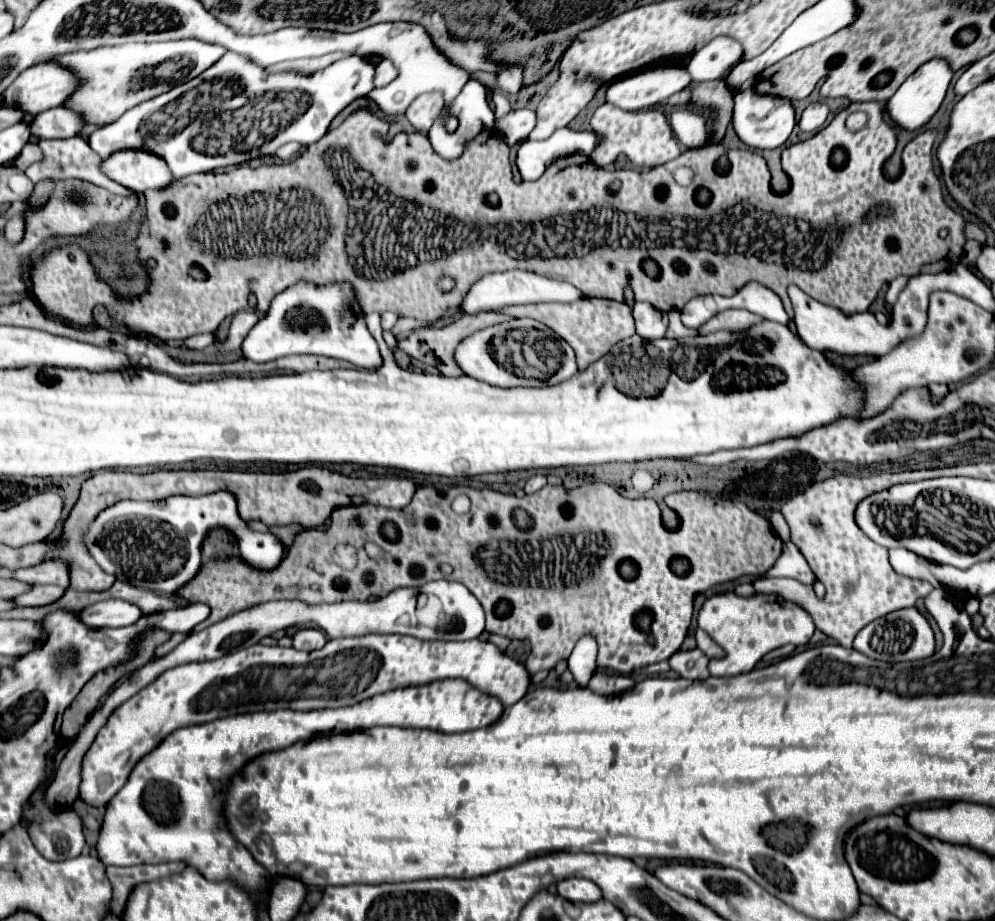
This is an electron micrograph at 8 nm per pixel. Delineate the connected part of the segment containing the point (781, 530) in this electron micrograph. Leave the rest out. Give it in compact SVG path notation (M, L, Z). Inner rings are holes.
M773 512L773 516L771 516L771 524L773 524L775 532L779 534L779 538L789 540L789 528L787 528L787 524L785 524L785 520L783 520L783 516L781 516L781 512Z

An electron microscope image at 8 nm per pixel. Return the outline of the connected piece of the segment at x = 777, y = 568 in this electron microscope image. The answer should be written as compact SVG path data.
M793 542L783 544L783 554L775 562L775 566L767 570L767 574L761 574L759 578L795 578L805 586L815 584L815 574L811 572L807 560Z

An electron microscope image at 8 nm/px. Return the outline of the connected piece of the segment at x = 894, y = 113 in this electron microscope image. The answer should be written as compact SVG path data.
M931 60L931 62L923 64L887 100L887 112L889 112L891 120L897 126L901 126L903 130L909 130L909 132L915 132L921 126L925 126L935 116L935 112L941 108L941 104L945 100L945 92L947 92L949 82L951 82L951 76L953 76L953 72L951 72L951 68L945 60Z

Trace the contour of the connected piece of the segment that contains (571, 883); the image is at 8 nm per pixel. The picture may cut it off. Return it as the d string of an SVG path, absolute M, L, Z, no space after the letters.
M585 878L563 880L563 882L559 882L557 892L559 892L559 896L563 896L571 902L595 902L603 897L599 886Z

